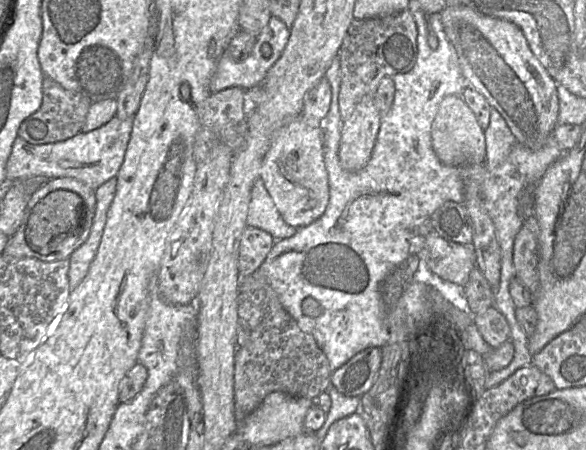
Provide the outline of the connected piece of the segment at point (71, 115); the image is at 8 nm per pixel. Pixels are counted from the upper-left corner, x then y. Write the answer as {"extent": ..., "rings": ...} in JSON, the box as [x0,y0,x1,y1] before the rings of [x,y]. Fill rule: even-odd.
{"extent":[18,75,91,145],"rings":[[[45,75],[42,80],[42,91],[41,107],[20,124],[18,137],[30,144],[42,145],[62,142],[82,132],[91,101],[80,93],[64,89]]]}

